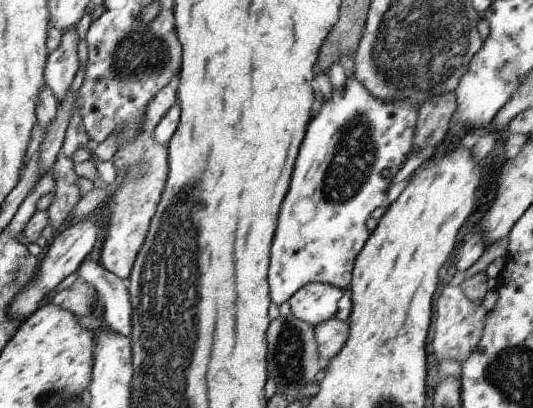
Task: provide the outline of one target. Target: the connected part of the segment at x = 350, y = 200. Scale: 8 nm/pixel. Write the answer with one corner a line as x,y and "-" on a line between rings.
355,76
348,77
343,87
333,90
331,97
323,101
323,105
317,111
317,115
309,121
305,139
303,139
301,149
299,149
297,163
295,163
295,169
293,169
291,189
289,189
285,201
283,201
283,207
281,207
281,213
279,213
279,227
277,227
277,233
275,233
275,239
273,239
271,263
269,263
269,287
271,287
271,299
273,299
273,303
280,306
282,303
287,302
298,289
301,289
301,287
309,282
323,282
336,285
343,289
343,291
350,289
356,257
361,249
363,249
367,239
370,238
365,222
375,210
385,208
388,204
387,193
391,181
397,175
397,171
403,167
412,151
419,108
420,106
415,102
388,103
385,100
377,99
368,92
368,89

